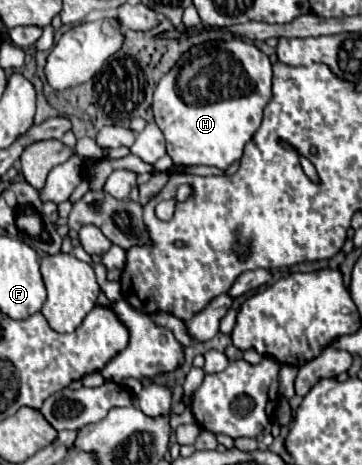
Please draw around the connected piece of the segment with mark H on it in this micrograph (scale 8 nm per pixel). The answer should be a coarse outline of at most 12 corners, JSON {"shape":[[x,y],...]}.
{"shape":[[192,47],[154,91],[174,165],[226,171],[262,123],[272,63]]}

